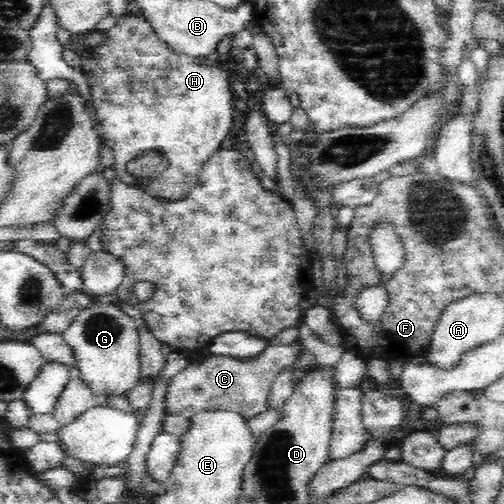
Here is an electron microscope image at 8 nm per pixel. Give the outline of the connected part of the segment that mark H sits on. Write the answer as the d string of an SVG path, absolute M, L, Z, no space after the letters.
M140 9L134 14L127 13L118 18L116 24L103 33L104 39L99 44L90 50L80 49L77 55L80 58L79 70L86 77L92 93L95 116L102 125L102 140L113 152L115 178L124 184L134 184L134 177L126 171L128 162L144 150L157 149L168 158L169 167L147 190L154 196L169 201L186 198L196 186L202 166L212 158L212 154L222 151L222 142L234 128L234 102L237 98L232 92L232 72L214 58L174 51L172 45L168 45L156 33Z

